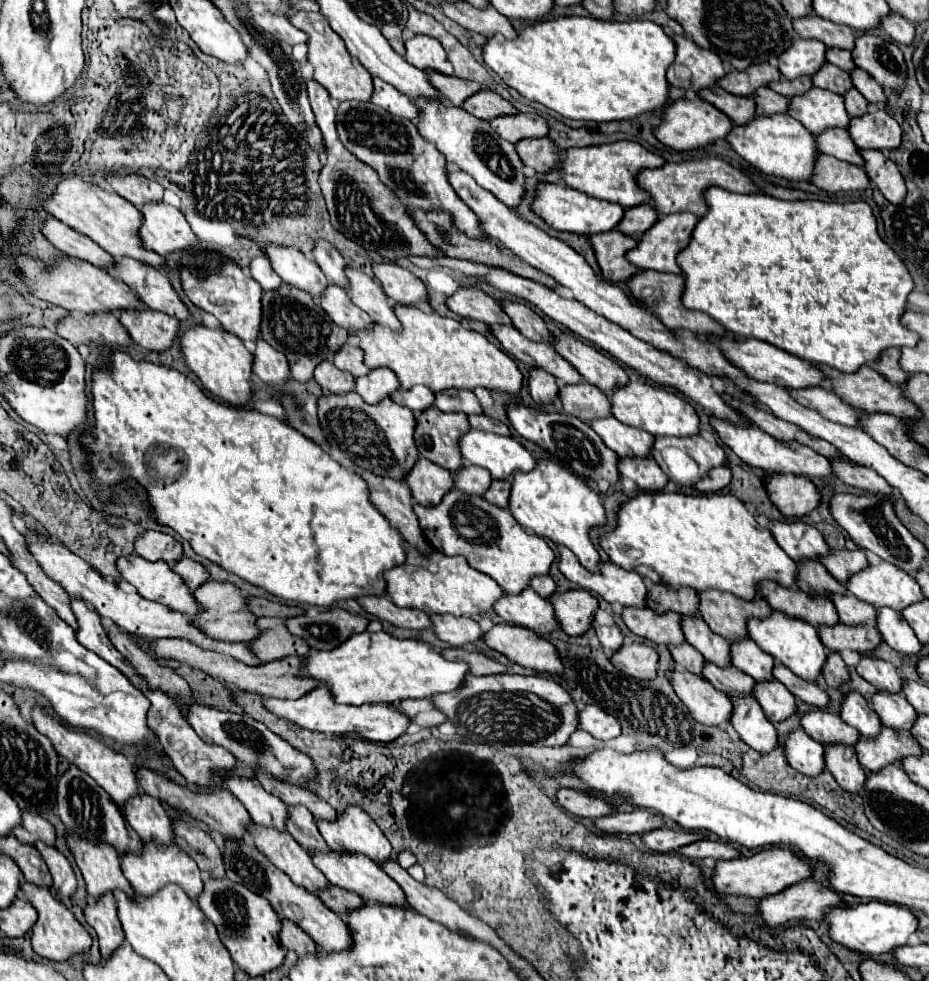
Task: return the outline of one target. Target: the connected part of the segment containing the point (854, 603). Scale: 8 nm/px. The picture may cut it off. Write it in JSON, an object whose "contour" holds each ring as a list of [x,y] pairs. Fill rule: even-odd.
{"contour":[[[832,594],[832,602],[838,610],[840,622],[848,624],[848,626],[862,626],[862,624],[876,624],[878,618],[878,610],[866,602],[860,602],[856,596],[846,594]]]}

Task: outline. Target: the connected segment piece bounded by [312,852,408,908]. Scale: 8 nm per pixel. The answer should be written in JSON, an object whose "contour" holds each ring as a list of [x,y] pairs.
{"contour":[[[330,852],[330,854],[312,854],[312,860],[316,862],[316,868],[320,868],[334,886],[356,892],[368,904],[376,902],[376,904],[384,904],[384,906],[402,906],[402,908],[408,906],[404,890],[400,890],[400,886],[370,858],[364,858],[364,856],[358,856],[358,854]]]}

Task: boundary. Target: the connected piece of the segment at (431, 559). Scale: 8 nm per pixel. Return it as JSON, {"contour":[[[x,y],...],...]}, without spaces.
{"contour":[[[418,550],[408,552],[408,560],[402,566],[384,572],[388,582],[388,594],[394,604],[404,608],[418,608],[426,614],[452,614],[452,616],[480,616],[494,608],[496,600],[504,596],[504,590],[490,576],[474,570],[462,556],[444,556],[442,552],[432,552],[430,556],[420,556]]]}

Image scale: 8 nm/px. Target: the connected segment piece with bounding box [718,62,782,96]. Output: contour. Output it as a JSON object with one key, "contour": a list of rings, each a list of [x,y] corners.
{"contour":[[[756,64],[750,66],[744,72],[728,72],[722,82],[718,86],[722,86],[724,90],[728,90],[730,94],[738,94],[738,96],[754,96],[758,88],[768,86],[770,82],[778,82],[782,78],[780,70],[770,66],[770,64]]]}

